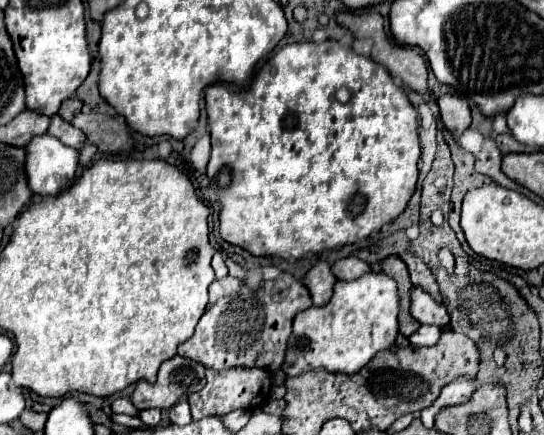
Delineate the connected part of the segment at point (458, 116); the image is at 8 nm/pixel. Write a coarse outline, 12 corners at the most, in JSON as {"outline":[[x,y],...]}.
{"outline":[[460,95],[438,101],[444,127],[454,141],[470,127],[470,107]]}

